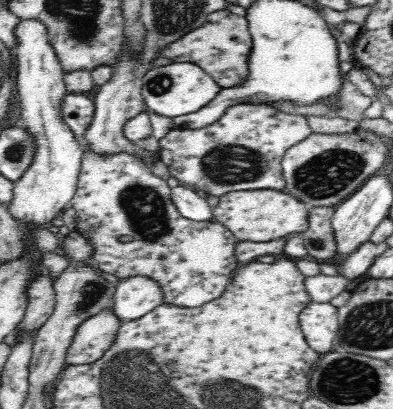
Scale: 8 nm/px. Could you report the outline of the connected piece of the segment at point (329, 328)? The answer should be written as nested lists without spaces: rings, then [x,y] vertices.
[[[310,303],[300,315],[300,325],[308,346],[319,354],[334,351],[339,331],[337,308],[330,303]]]

